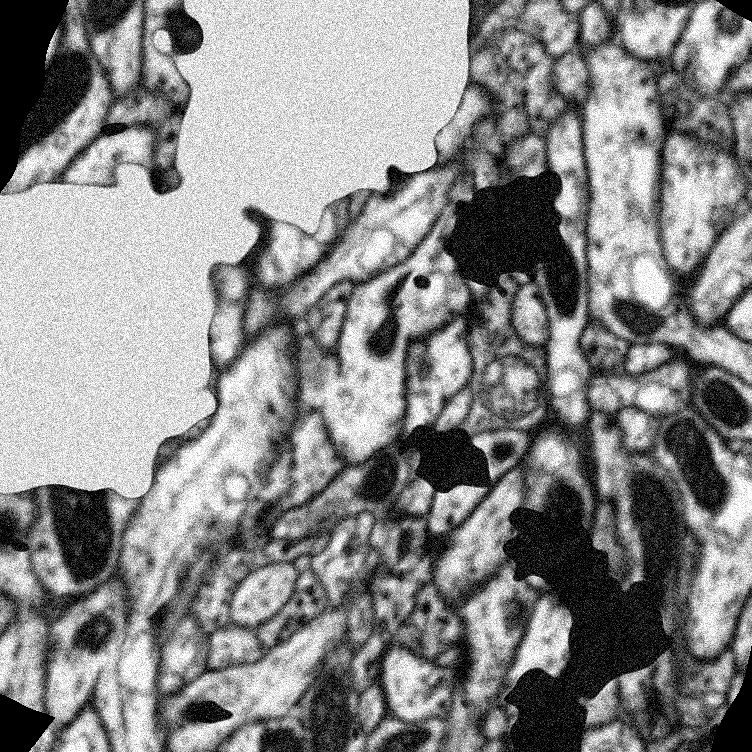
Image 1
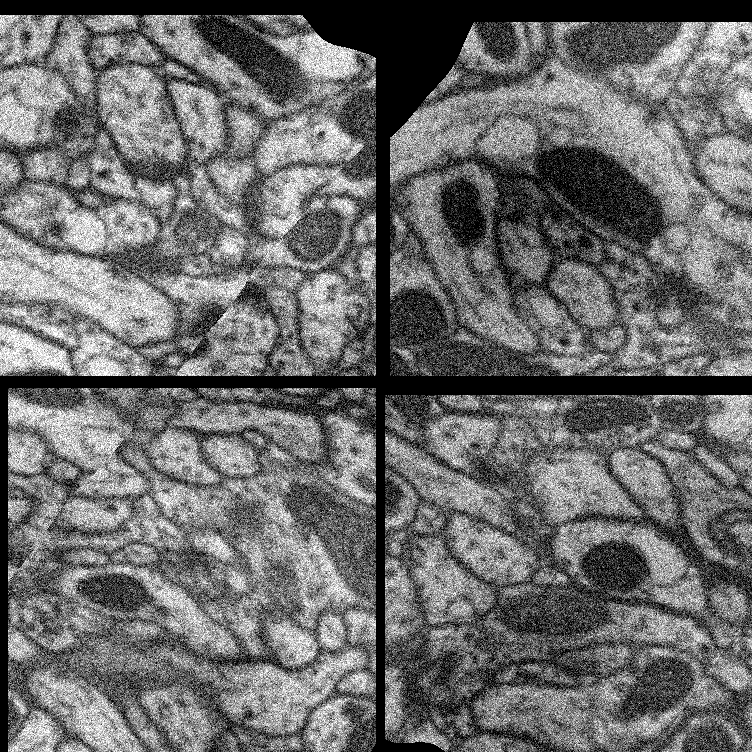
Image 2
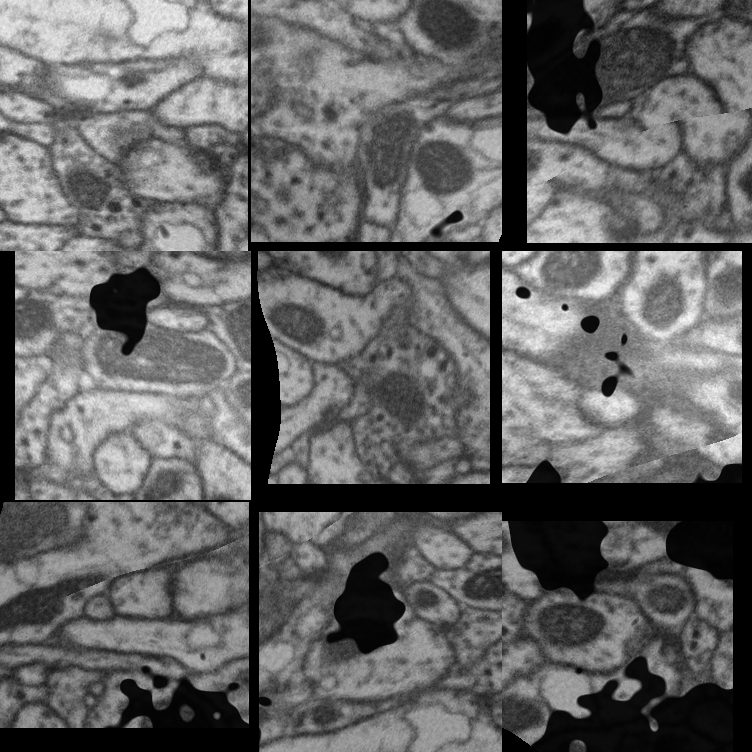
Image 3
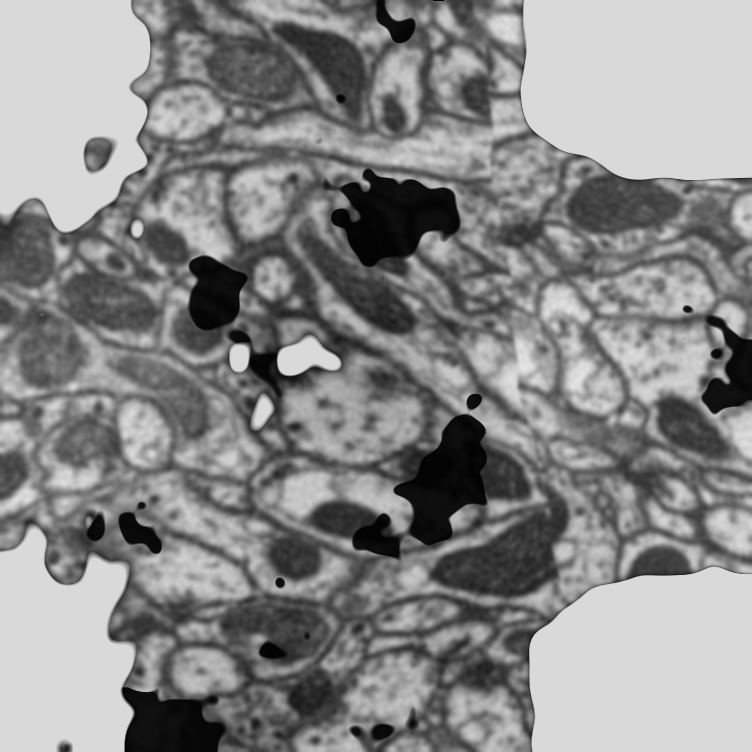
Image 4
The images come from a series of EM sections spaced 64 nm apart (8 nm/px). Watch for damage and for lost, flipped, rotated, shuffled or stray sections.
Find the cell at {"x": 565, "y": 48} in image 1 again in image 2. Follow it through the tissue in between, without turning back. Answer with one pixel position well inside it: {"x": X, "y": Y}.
{"x": 331, "y": 632}

